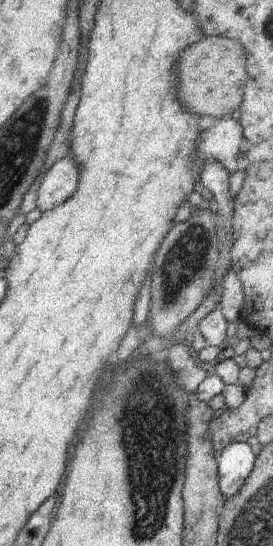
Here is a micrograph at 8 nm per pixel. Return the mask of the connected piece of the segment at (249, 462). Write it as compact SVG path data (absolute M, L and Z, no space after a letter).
M243 439L225 445L217 455L218 486L225 500L240 492L251 475L256 460Z

